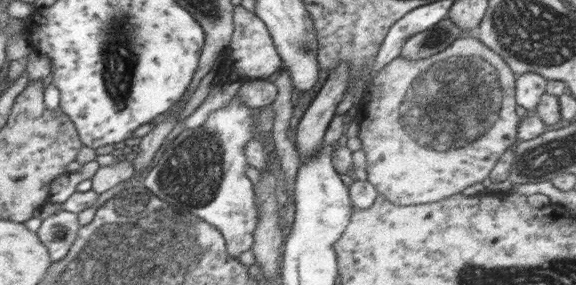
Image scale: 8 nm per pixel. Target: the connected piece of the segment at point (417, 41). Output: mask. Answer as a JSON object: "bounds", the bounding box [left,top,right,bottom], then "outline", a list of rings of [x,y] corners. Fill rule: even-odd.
{"bounds":[400,16,466,60],"outline":[[[446,16],[430,29],[411,36],[402,44],[400,56],[407,60],[429,58],[445,50],[454,40],[466,36],[465,30],[455,26]]]}

